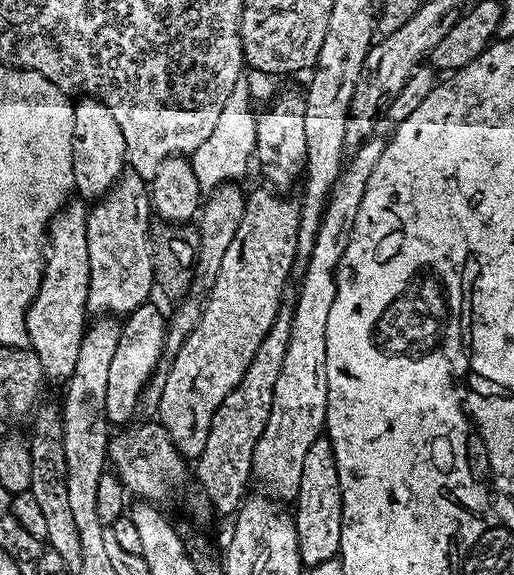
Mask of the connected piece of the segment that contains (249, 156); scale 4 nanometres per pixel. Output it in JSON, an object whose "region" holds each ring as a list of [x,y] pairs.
{"region":[[[248,79],[235,82],[235,90],[231,90],[231,98],[223,105],[223,114],[219,114],[219,123],[215,130],[191,153],[194,172],[202,189],[220,188],[222,184],[232,181],[233,176],[241,176],[248,170],[257,151],[257,116],[253,112],[253,104],[249,101]]]}

